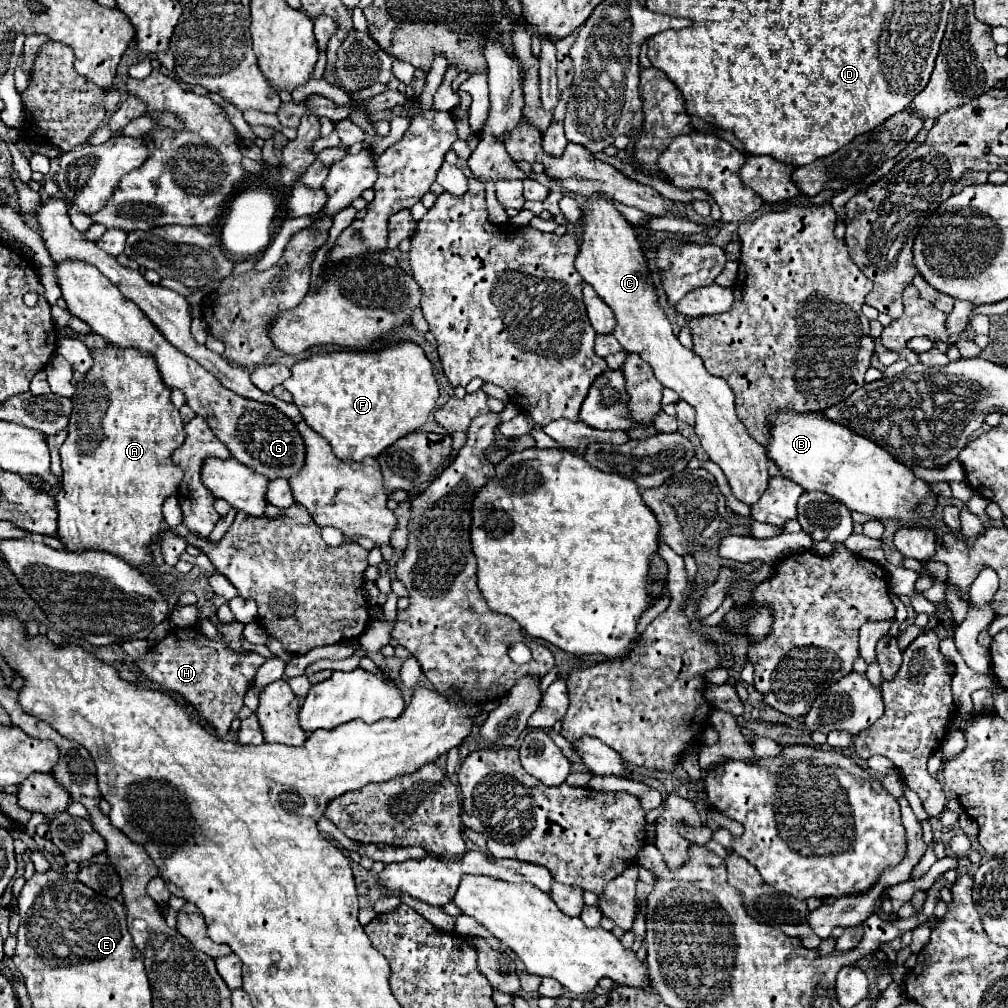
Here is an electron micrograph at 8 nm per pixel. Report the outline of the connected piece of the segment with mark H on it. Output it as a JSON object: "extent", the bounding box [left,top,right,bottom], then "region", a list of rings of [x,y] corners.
{"extent":[138,614,264,736],"region":[[[216,614],[210,616],[210,620],[218,626],[220,632],[226,634],[230,648],[224,648],[224,644],[220,642],[214,642],[214,646],[200,646],[196,638],[180,640],[178,634],[170,634],[162,642],[154,644],[150,652],[142,660],[138,660],[138,666],[154,684],[182,696],[184,702],[190,704],[190,708],[218,732],[218,736],[226,736],[230,730],[230,722],[244,706],[242,698],[250,688],[258,666],[264,662],[264,656],[256,652],[248,652],[246,656],[246,650],[240,646],[240,636],[244,630],[242,622],[220,624]]]}

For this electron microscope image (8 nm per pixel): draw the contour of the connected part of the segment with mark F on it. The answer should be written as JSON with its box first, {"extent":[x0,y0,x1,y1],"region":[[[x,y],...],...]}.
{"extent":[284,342,438,462],"region":[[[402,342],[386,346],[378,352],[330,352],[300,360],[292,366],[292,376],[284,382],[284,388],[292,394],[294,404],[304,416],[306,424],[326,438],[340,460],[362,462],[366,456],[378,458],[388,446],[416,432],[432,414],[438,400],[438,384],[432,372],[432,364],[418,344]]]}

